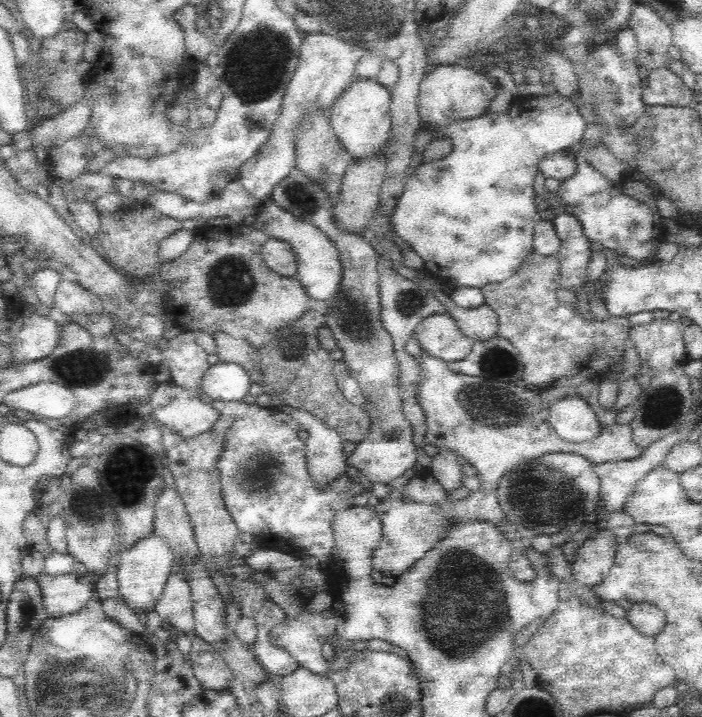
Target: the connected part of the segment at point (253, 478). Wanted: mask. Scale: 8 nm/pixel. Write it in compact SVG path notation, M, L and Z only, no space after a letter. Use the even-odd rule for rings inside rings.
M212 402L212 406L220 412L220 416L234 418L230 430L226 432L224 440L224 456L220 456L218 472L222 482L222 498L226 504L232 522L240 532L254 534L258 538L258 548L276 548L280 552L288 552L290 556L298 558L300 554L314 556L320 564L332 560L334 552L334 518L340 512L352 508L352 490L356 488L354 480L346 474L336 478L332 484L320 488L310 472L308 472L308 458L304 450L304 432L302 426L280 408L262 408L258 404L248 402Z

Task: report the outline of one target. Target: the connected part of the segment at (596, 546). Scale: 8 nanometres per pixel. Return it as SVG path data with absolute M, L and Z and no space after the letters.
M600 526L600 530L584 542L572 562L574 580L588 588L596 588L610 574L616 562L616 550L618 540L604 526Z

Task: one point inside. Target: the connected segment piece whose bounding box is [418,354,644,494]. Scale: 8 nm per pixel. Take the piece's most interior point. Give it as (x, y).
(495, 426)

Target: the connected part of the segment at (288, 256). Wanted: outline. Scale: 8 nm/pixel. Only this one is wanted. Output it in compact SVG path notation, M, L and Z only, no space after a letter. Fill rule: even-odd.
M268 238L266 244L262 246L262 258L268 264L268 268L280 276L288 276L294 278L298 274L298 262L296 262L296 254L292 250L290 244L286 244L284 240L276 240L276 238Z

